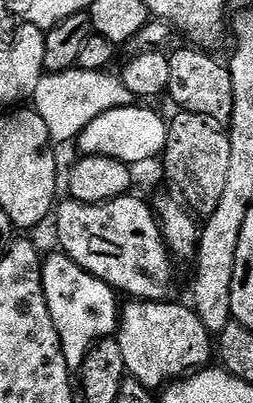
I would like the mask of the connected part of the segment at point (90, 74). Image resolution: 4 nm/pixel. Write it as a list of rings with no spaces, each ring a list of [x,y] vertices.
[[[78,69],[44,74],[33,96],[33,110],[45,121],[52,144],[78,140],[93,117],[101,117],[101,113],[109,113],[109,109],[132,106],[133,97],[129,89],[125,89],[122,78],[111,74]]]

